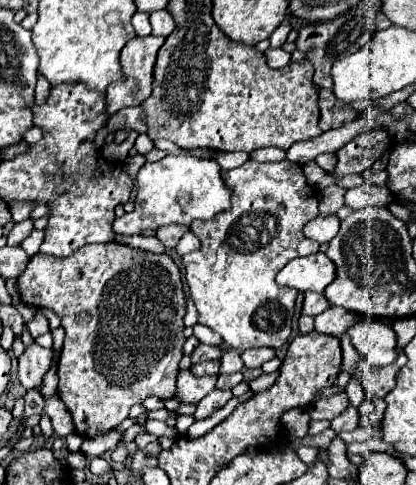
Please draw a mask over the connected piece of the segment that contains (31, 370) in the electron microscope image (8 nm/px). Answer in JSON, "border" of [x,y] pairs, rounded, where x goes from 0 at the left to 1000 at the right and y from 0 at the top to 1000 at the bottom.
{"border":[[[72,709],[53,734],[43,738],[48,763],[43,763],[43,779],[53,788],[53,796],[63,804],[77,800],[96,800],[101,796],[101,779],[111,771],[111,763],[120,759],[125,746],[125,722],[120,718],[101,718],[91,709]]]}

